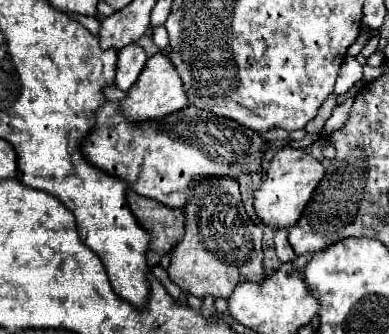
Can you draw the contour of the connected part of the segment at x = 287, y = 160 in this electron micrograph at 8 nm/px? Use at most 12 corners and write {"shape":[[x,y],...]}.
{"shape":[[281,148],[255,192],[269,228],[291,228],[323,178],[305,150]]}

